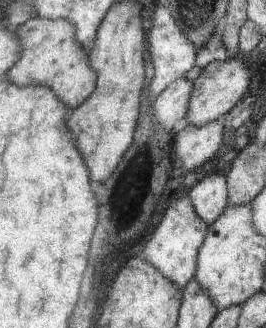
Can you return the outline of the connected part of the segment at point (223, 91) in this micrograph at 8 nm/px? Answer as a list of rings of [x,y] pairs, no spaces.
[[[232,56],[226,62],[213,62],[208,65],[194,83],[188,102],[186,120],[190,126],[206,126],[208,122],[218,120],[222,114],[231,112],[240,102],[240,98],[250,88],[250,70],[244,66],[244,62],[238,56]]]

